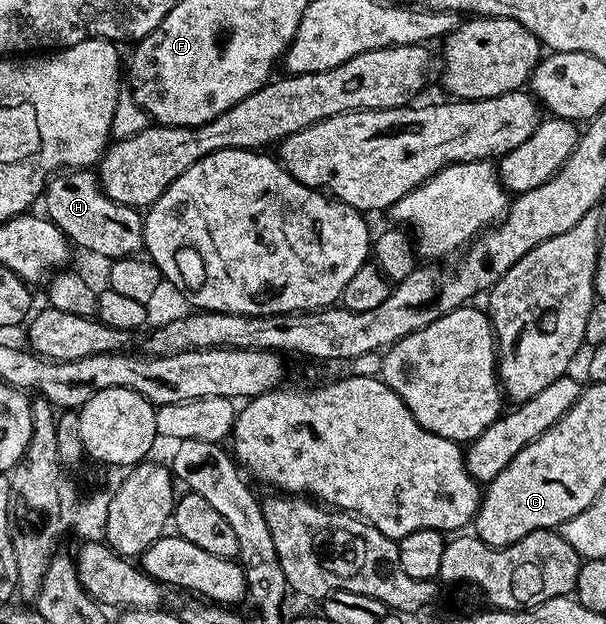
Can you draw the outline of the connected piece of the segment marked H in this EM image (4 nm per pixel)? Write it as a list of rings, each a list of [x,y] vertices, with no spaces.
[[[67,168],[50,175],[45,182],[46,198],[46,217],[76,247],[84,246],[106,260],[125,258],[143,250],[144,215],[136,207],[115,202],[108,194],[104,194],[94,169]]]

